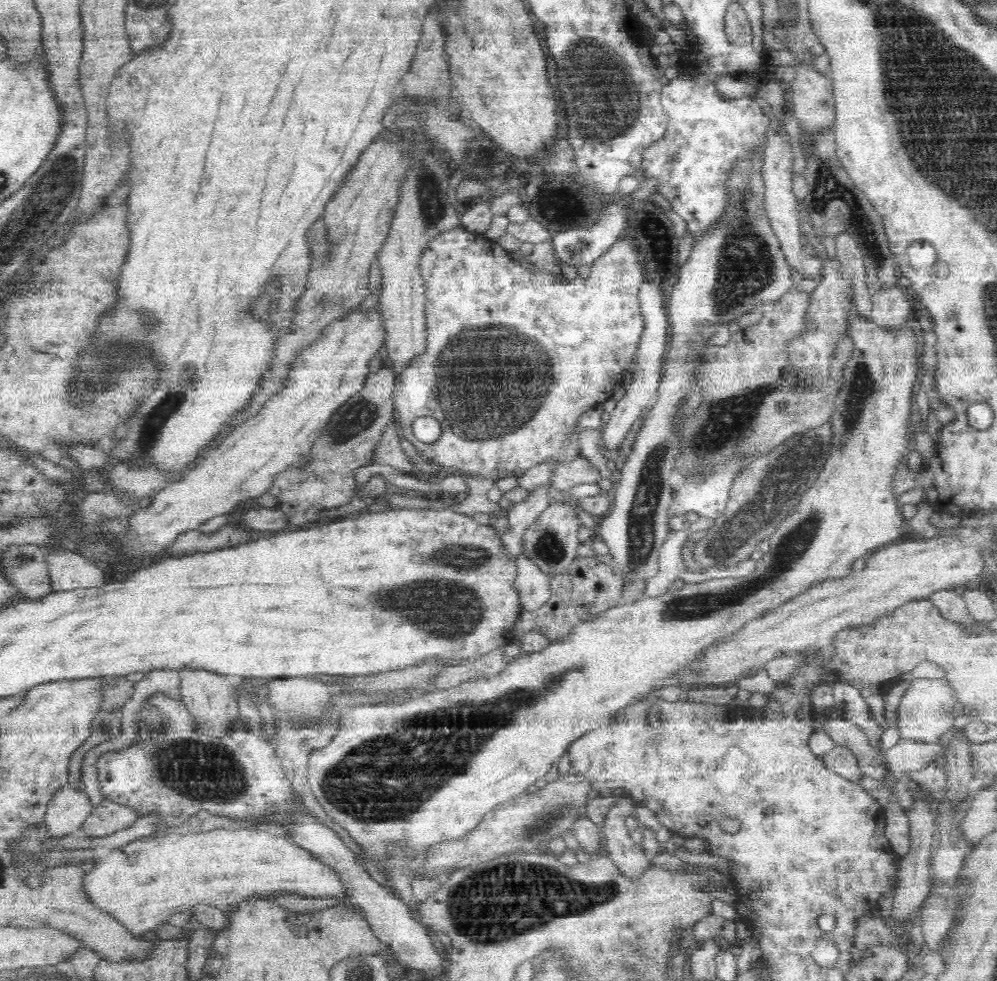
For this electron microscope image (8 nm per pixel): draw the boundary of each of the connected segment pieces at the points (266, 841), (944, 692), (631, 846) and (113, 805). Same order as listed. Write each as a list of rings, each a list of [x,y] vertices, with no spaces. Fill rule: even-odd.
[[[218,828],[208,832],[189,832],[186,835],[163,835],[158,832],[112,850],[102,864],[96,861],[95,868],[84,876],[84,887],[100,909],[108,911],[137,935],[166,926],[176,912],[190,911],[200,904],[222,908],[276,892],[296,892],[308,898],[340,899],[344,896],[342,883],[336,874],[306,852],[292,848],[290,844],[284,838],[270,838],[266,832],[258,830],[230,832]]]
[[[912,677],[910,686],[904,690],[896,706],[896,727],[899,735],[916,742],[938,743],[943,741],[946,734],[955,728],[952,711],[956,700],[957,697],[954,697],[954,691],[948,687],[945,678]]]
[[[620,798],[600,827],[604,853],[611,859],[616,870],[626,880],[640,880],[648,870],[649,862],[642,847],[633,843],[631,833],[625,826],[626,818],[635,814],[632,802],[631,798]]]
[[[103,795],[102,800],[98,802],[98,806],[94,806],[90,812],[90,816],[84,822],[83,828],[85,834],[96,836],[106,836],[130,827],[141,817],[141,810],[137,810],[132,805],[126,803],[118,803],[114,799],[110,799],[108,795]]]

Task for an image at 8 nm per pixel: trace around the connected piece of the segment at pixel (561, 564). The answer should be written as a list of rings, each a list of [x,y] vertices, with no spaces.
[[[552,503],[523,534],[523,557],[545,576],[563,573],[578,552],[581,544],[578,538],[580,520],[576,517],[576,511],[568,504]]]

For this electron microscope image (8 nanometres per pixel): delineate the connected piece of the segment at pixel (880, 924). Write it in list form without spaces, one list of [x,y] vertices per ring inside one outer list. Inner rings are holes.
[[[878,915],[862,918],[858,928],[856,928],[855,946],[858,950],[866,950],[872,946],[890,947],[892,942],[896,942],[896,936],[885,924],[885,919]]]

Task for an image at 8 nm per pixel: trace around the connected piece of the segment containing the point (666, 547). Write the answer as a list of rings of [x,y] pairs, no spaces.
[[[688,529],[669,530],[659,548],[658,572],[653,578],[646,577],[643,580],[643,594],[656,596],[672,589],[672,582],[676,578],[682,578],[685,584],[699,583],[702,578],[700,570],[694,574],[683,564],[680,549],[688,541]]]

